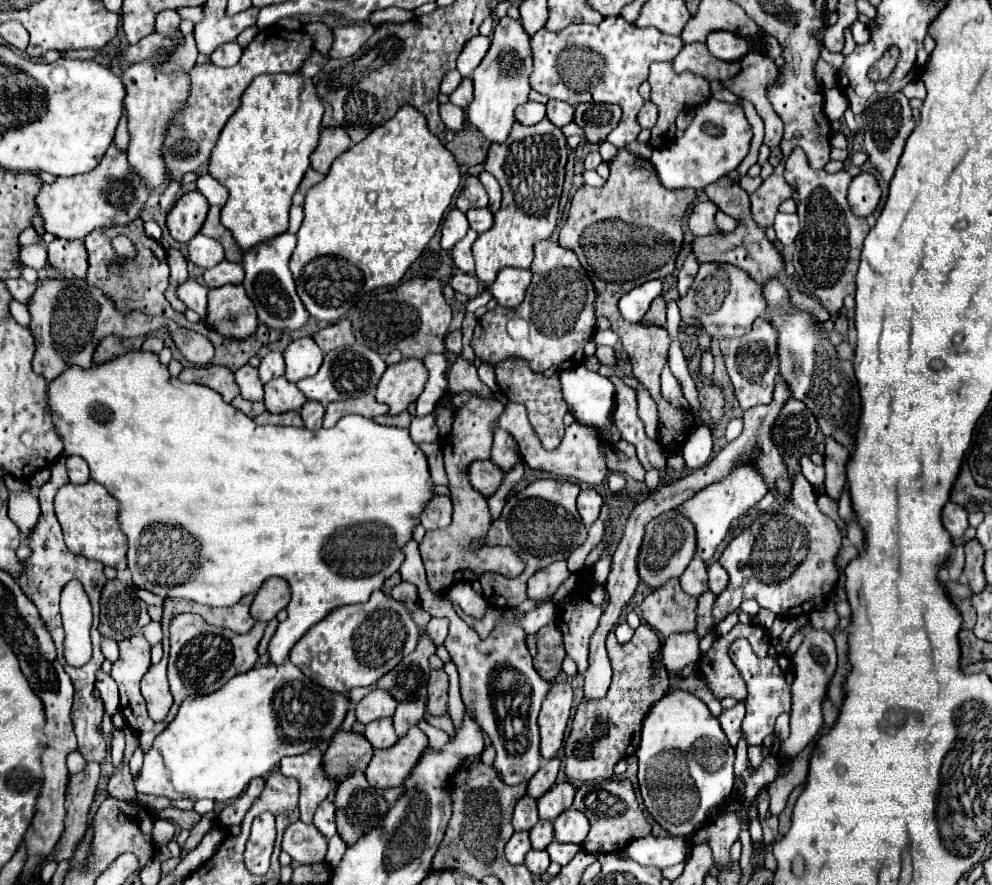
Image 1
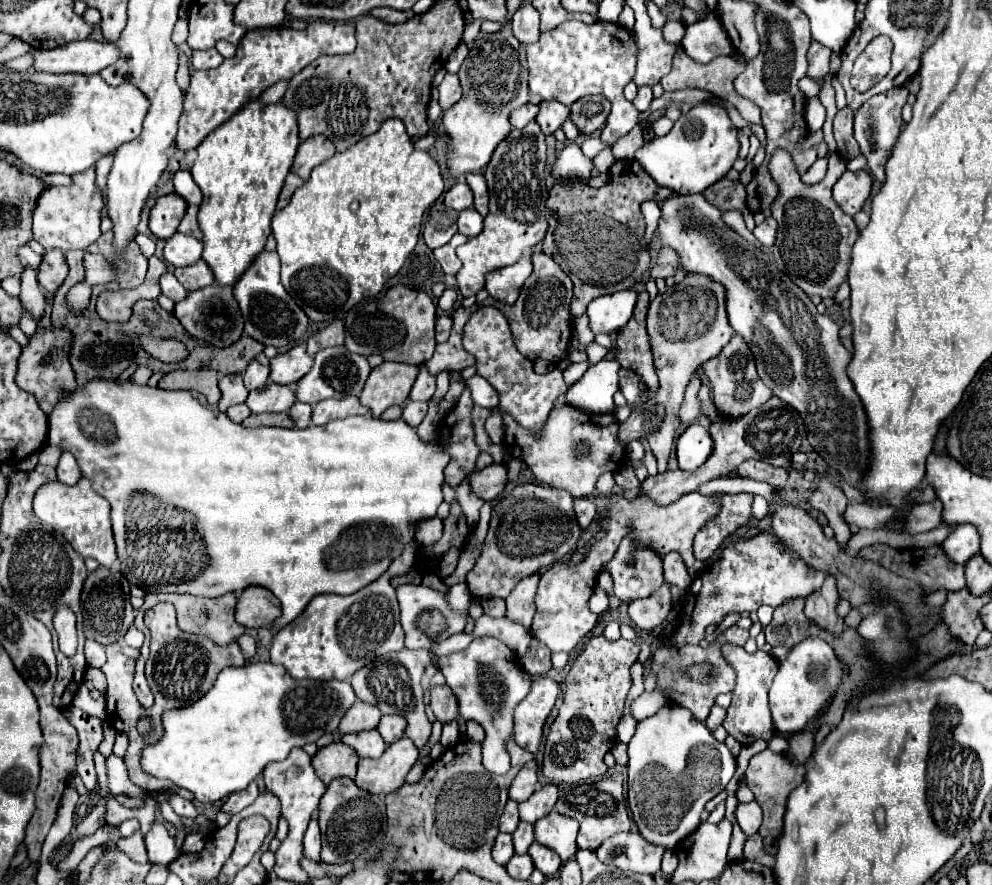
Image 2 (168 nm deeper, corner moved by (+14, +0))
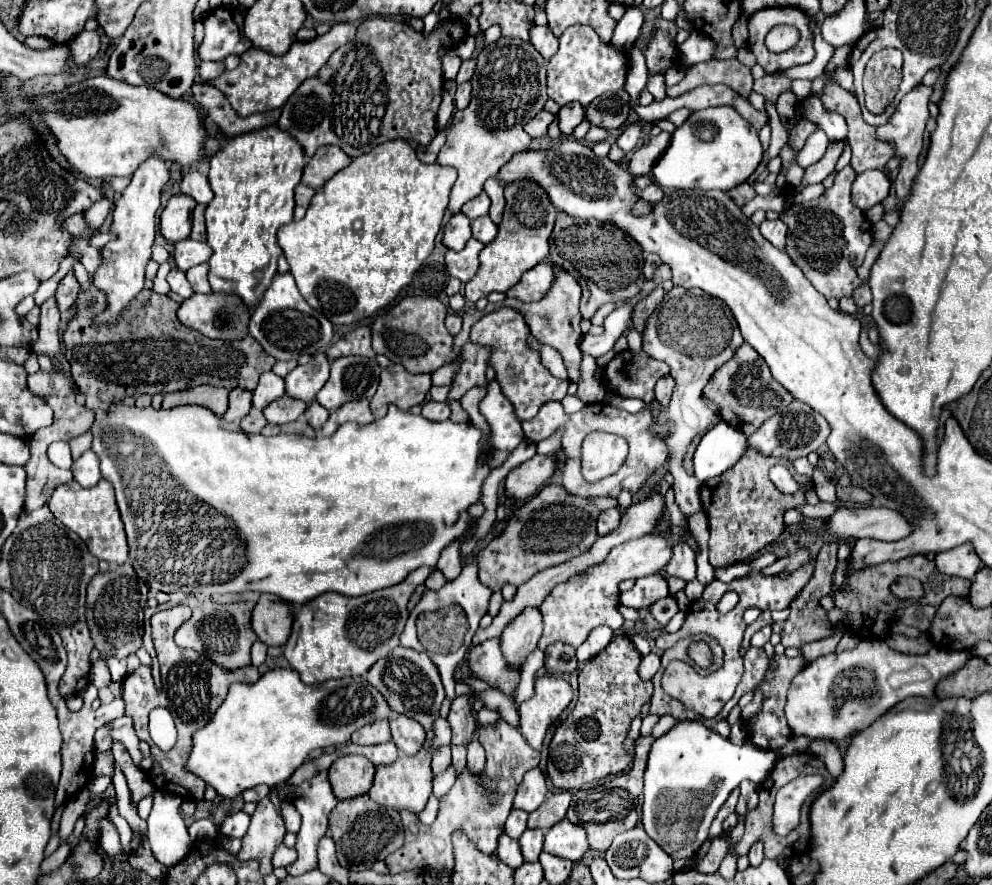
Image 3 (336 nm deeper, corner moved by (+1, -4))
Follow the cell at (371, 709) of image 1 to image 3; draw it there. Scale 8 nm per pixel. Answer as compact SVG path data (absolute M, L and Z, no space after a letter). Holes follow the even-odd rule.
M375 720L363 728L359 728L353 736L351 742L353 744L383 744L391 740L391 730L389 730L389 722L387 720Z

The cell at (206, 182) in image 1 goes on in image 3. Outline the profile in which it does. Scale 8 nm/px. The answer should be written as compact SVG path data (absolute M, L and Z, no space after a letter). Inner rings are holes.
M189 170L183 180L181 180L181 192L195 198L199 204L209 204L213 200L213 190L207 182L207 176L197 172L197 170Z

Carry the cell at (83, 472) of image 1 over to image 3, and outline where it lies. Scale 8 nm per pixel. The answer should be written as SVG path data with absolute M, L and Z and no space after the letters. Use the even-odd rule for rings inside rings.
M87 450L81 454L79 460L73 462L71 466L73 478L81 484L81 486L95 486L101 480L101 470L99 470L99 458Z

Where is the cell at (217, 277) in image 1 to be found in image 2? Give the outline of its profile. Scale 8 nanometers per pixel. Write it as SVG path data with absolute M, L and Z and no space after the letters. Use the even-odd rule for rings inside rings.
M198 260L196 264L186 268L176 268L174 276L180 280L180 284L184 284L186 290L200 290L204 286L214 284L214 274L204 260Z

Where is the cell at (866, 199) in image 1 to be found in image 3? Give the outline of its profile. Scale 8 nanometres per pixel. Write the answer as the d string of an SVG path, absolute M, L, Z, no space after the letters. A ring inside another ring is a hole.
M867 170L855 178L851 188L851 202L861 210L869 210L887 198L889 186L889 178L883 170Z

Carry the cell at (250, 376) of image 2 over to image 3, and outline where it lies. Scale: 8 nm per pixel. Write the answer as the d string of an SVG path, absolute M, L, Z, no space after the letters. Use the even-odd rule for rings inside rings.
M265 372L259 378L259 386L253 390L253 406L263 410L271 400L285 394L285 382L273 372Z

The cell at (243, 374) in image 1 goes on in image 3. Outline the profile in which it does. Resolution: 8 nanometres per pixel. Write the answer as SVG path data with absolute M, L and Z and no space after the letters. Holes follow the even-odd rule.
M233 388L229 392L229 410L225 412L223 420L227 422L235 422L235 420L241 420L243 416L249 414L251 410L251 400L253 400L253 394L245 388Z

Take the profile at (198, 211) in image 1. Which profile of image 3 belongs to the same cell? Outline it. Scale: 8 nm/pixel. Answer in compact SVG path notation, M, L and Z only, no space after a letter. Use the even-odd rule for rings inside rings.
M187 194L171 196L167 206L161 212L161 234L167 242L175 244L191 234L191 212L195 208L195 200Z

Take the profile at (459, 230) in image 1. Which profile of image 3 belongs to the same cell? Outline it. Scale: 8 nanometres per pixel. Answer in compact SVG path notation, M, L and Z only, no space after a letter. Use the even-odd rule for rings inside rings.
M461 212L451 214L443 230L443 244L451 250L461 250L469 238L471 238L471 220Z

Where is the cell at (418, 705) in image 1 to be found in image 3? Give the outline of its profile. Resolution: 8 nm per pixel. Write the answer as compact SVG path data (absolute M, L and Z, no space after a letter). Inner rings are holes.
M397 716L395 720L391 720L391 734L393 734L393 742L397 744L397 748L403 754L415 754L421 750L423 744L423 728L419 728L419 724L415 724L415 720L407 718L407 716Z

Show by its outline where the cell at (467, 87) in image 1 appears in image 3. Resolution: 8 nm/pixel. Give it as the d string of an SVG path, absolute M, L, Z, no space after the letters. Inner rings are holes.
M464 82L457 86L455 90L455 106L457 108L467 108L469 100L471 100L472 86L470 82Z

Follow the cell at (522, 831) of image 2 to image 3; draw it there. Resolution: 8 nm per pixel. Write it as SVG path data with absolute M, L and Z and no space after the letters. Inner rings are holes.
M525 830L519 838L523 858L527 862L537 862L539 854L543 852L543 830Z

